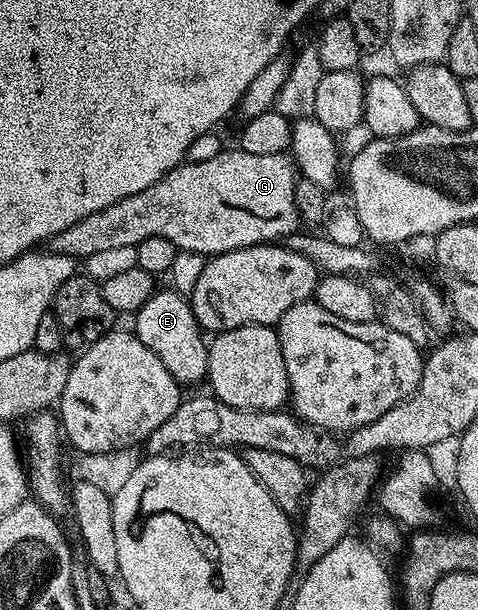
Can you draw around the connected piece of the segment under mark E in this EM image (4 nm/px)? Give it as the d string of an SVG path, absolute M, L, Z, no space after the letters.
M157 289L152 296L134 313L134 333L170 369L170 373L181 385L203 384L208 378L208 343L200 322L194 317L191 302L175 289Z

